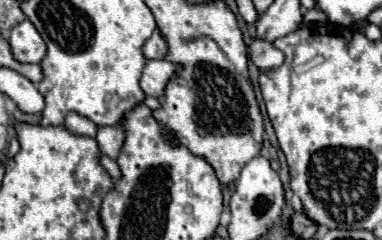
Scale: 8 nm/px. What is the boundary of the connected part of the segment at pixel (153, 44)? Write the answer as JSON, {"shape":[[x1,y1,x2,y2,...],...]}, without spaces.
{"shape":[[154,30,154,34,144,42,142,52,146,58,164,58,166,56,166,44,158,30]]}

